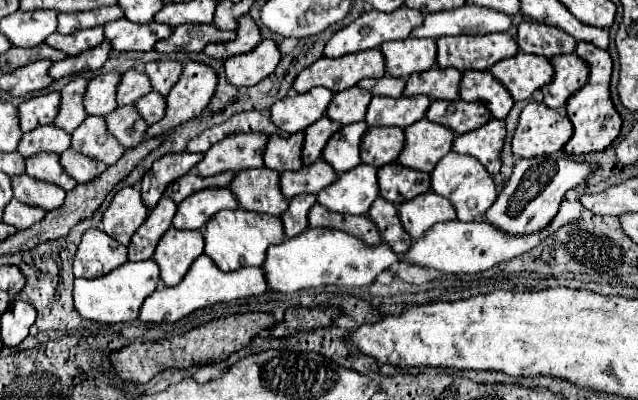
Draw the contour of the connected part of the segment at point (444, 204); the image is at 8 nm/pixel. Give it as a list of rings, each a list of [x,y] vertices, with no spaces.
[[[426,192],[426,194],[416,196],[414,200],[400,204],[398,212],[400,212],[404,230],[414,240],[422,238],[426,230],[430,230],[434,224],[456,218],[454,206],[448,202],[448,198],[438,196],[436,192]]]

